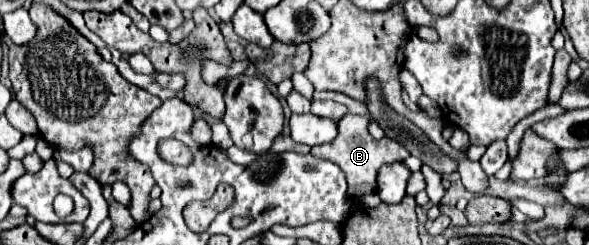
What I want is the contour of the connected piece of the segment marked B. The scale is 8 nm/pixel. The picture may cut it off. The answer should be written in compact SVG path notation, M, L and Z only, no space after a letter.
M345 114L339 122L337 122L337 136L335 140L327 142L327 144L319 144L315 148L311 148L311 152L319 158L331 160L335 164L339 164L339 168L345 172L347 176L347 184L349 184L349 196L361 196L361 194L371 194L377 188L377 172L383 164L393 164L393 162L403 162L405 158L409 158L409 152L401 146L395 144L395 140L375 140L371 138L371 134L367 132L367 124L369 118L367 116L357 116L357 114Z

